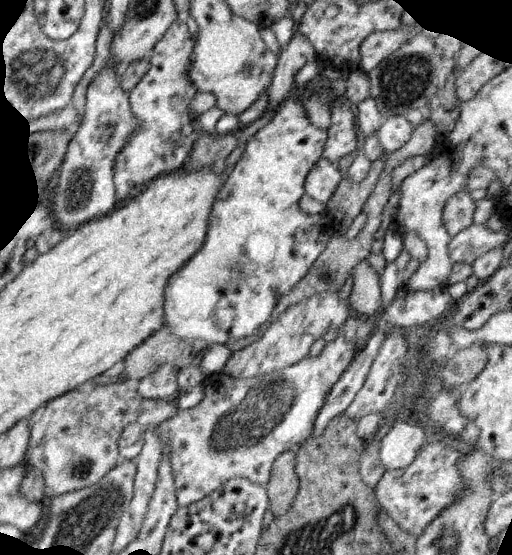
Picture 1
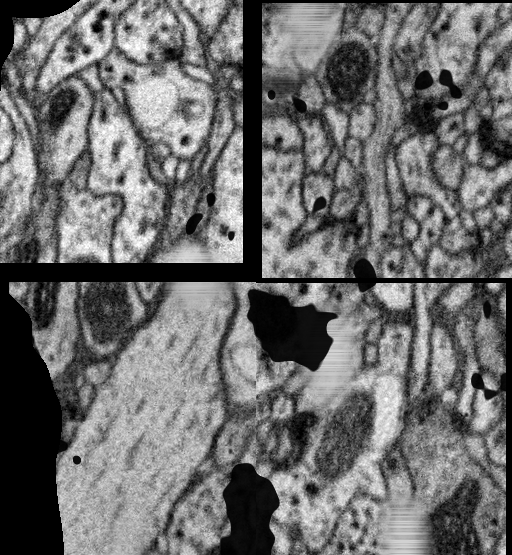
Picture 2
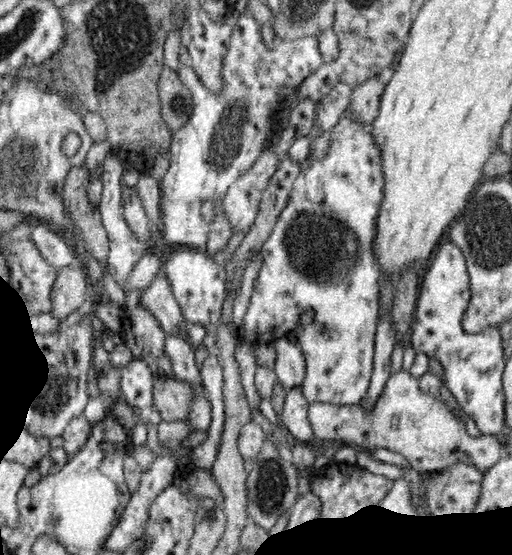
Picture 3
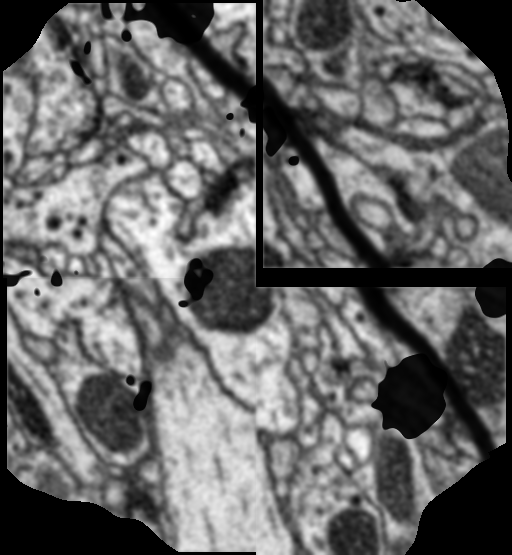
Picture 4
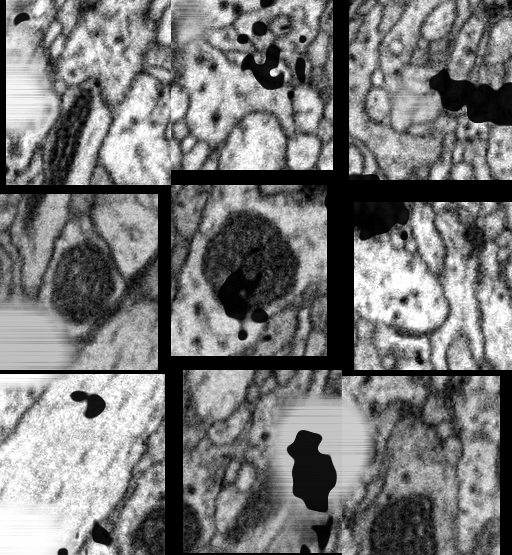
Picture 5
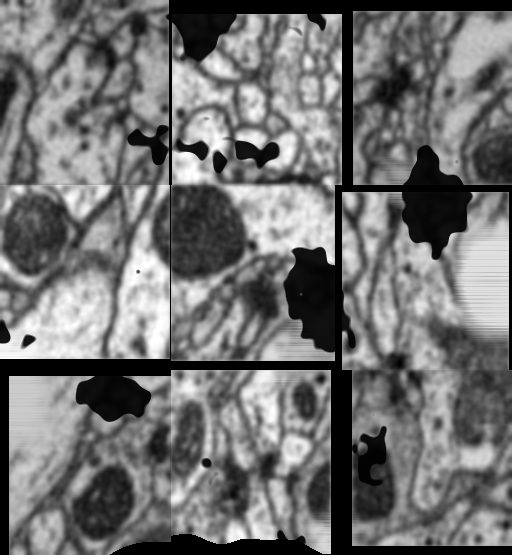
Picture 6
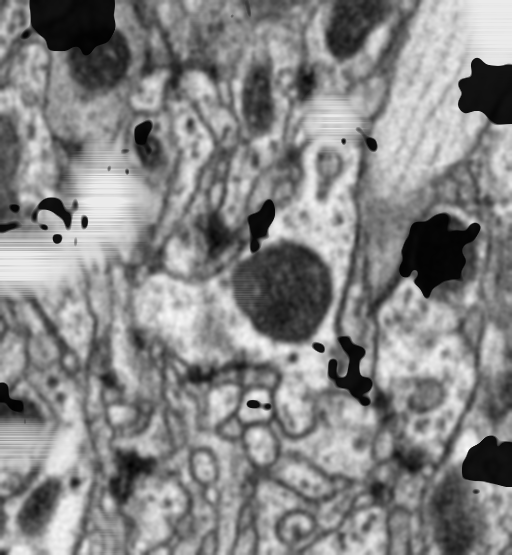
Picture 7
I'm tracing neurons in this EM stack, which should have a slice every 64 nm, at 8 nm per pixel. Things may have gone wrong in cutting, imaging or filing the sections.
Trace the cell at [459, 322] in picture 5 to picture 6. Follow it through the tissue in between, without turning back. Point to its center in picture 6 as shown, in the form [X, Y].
[374, 221]

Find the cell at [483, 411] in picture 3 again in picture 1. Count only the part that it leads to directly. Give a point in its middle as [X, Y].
[159, 103]

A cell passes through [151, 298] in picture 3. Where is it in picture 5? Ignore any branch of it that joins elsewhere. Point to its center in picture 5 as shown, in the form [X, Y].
[431, 246]

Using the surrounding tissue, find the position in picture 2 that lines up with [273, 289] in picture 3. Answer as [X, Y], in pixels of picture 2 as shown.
[326, 270]

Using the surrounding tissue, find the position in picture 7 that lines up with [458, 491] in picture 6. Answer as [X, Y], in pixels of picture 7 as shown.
[1, 69]

